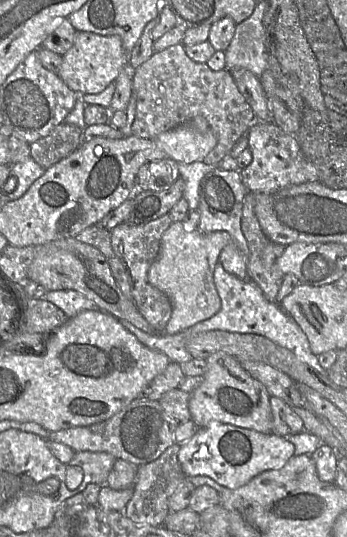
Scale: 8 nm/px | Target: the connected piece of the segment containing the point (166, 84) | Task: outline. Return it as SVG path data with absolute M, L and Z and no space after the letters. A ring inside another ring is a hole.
M182 43L155 51L148 60L137 67L133 73L132 93L136 97L132 134L138 137L154 139L162 132L191 122L196 116L203 117L217 137L217 145L203 160L206 164L218 165L224 156L230 153L240 137L247 135L249 128L256 124L256 115L239 91L230 71L215 71L207 63L195 62L186 54Z

